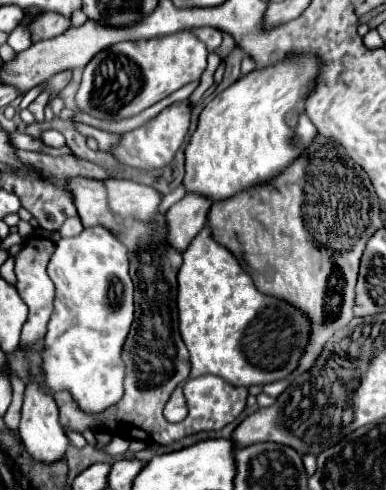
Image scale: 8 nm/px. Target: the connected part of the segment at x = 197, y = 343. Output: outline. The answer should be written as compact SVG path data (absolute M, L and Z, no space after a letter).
M204 228L184 252L184 262L178 270L178 318L180 334L190 352L190 378L204 374L214 374L224 378L232 386L252 386L252 384L270 384L286 378L300 360L300 354L308 342L310 322L294 306L270 296L264 296L256 290L252 278L240 268L234 256L212 240L210 230Z

